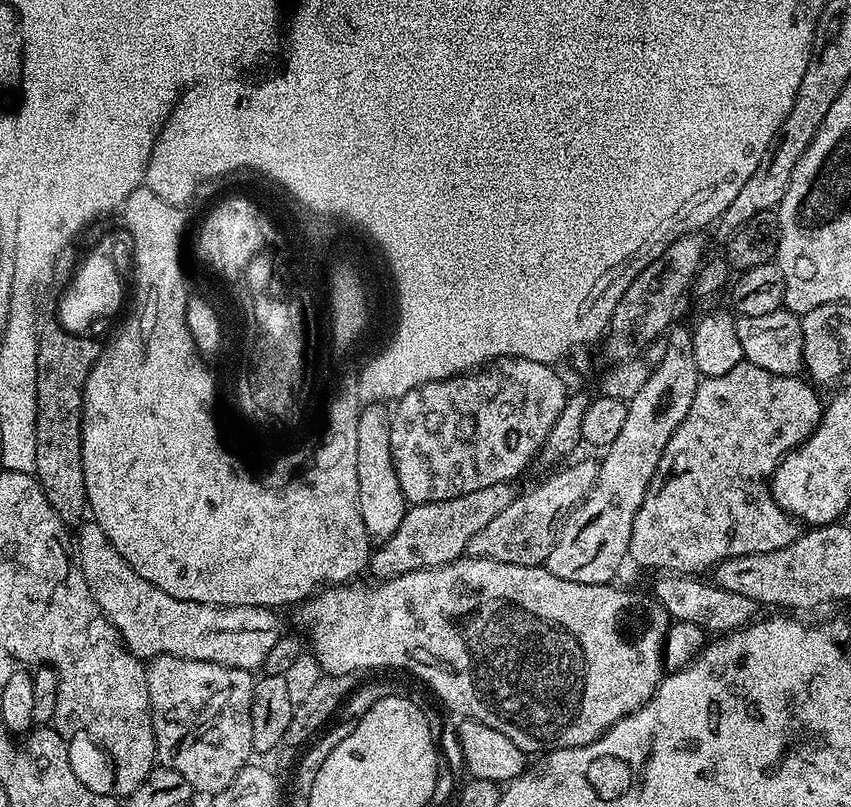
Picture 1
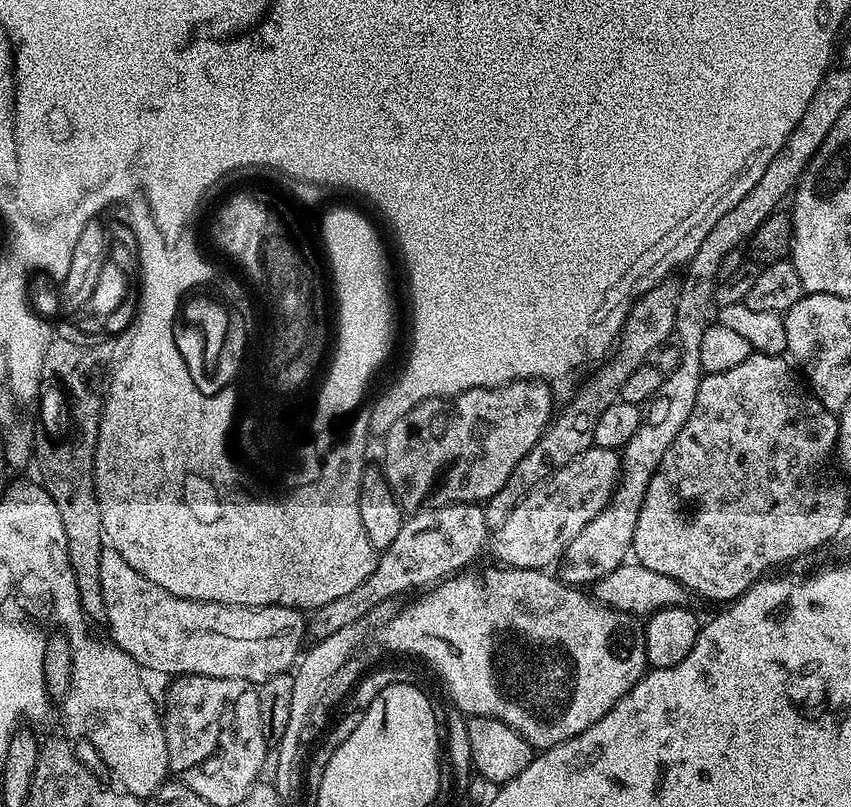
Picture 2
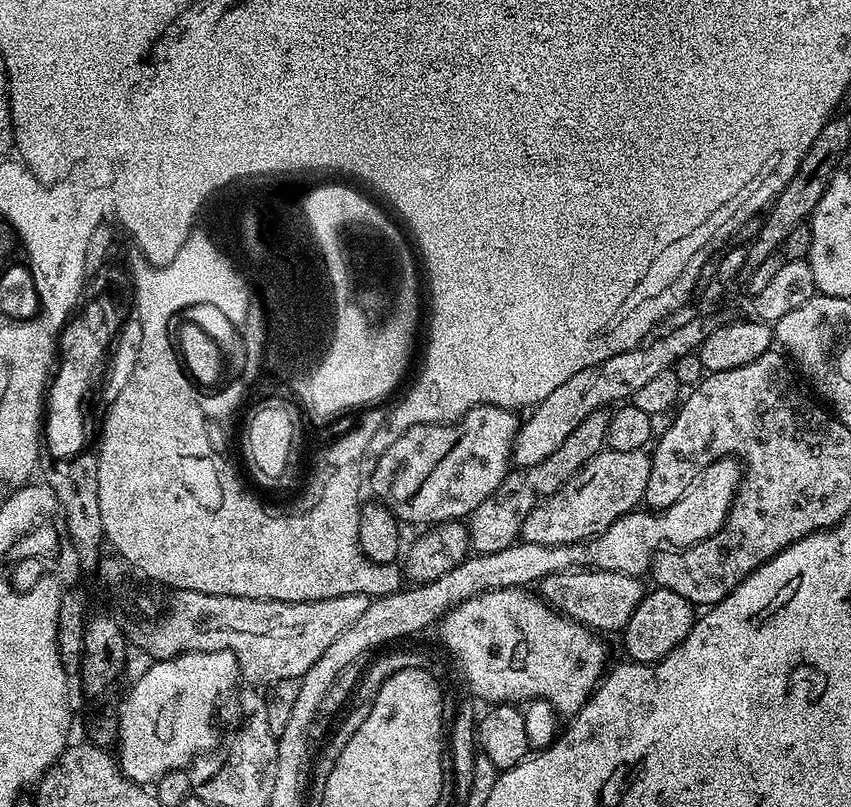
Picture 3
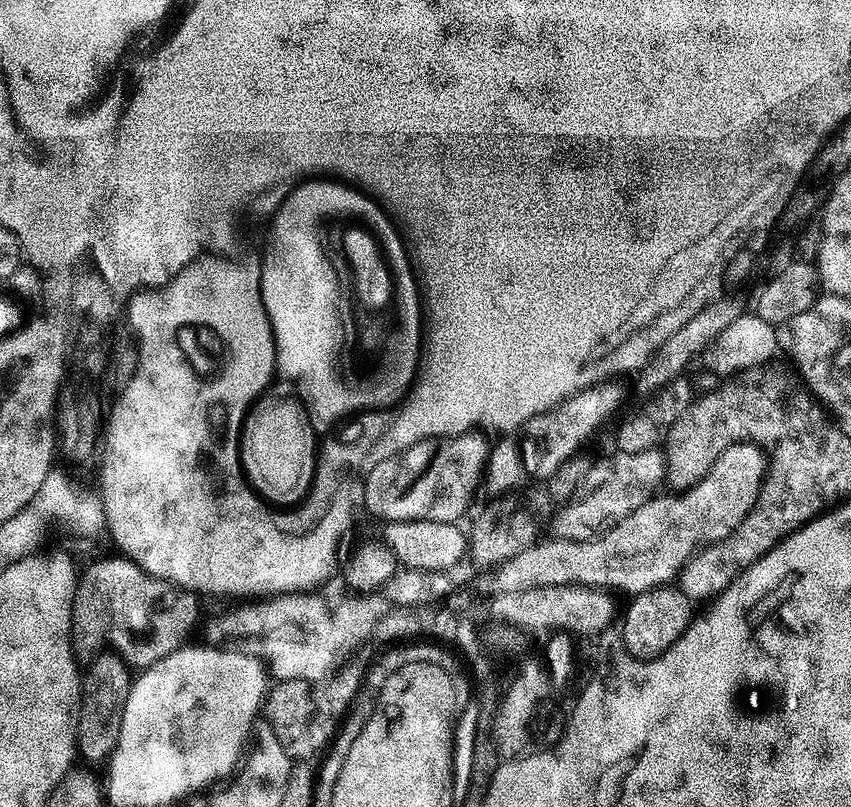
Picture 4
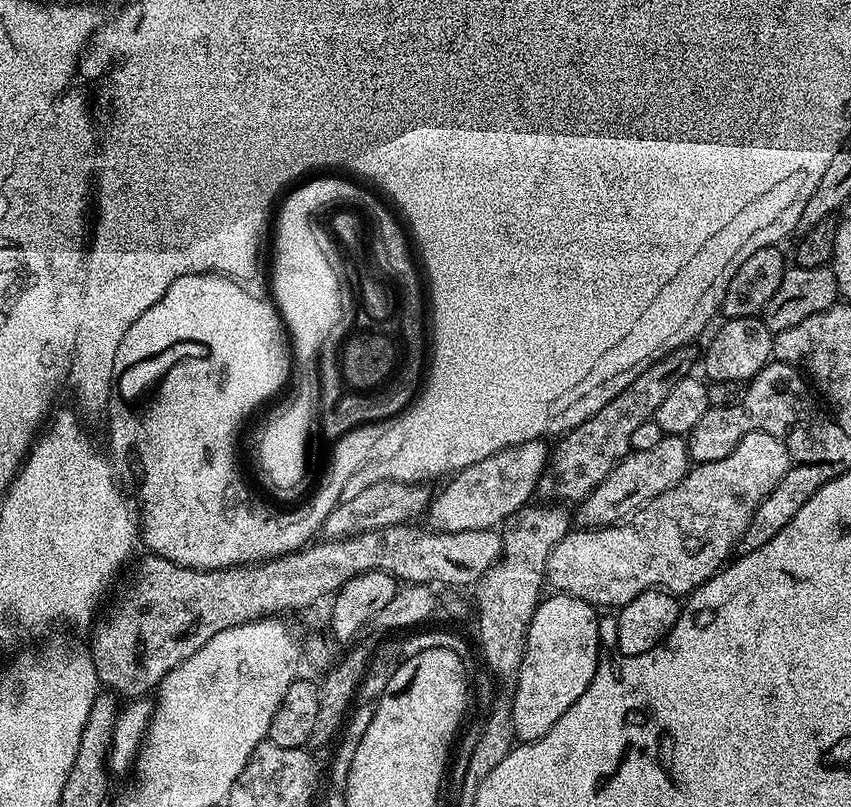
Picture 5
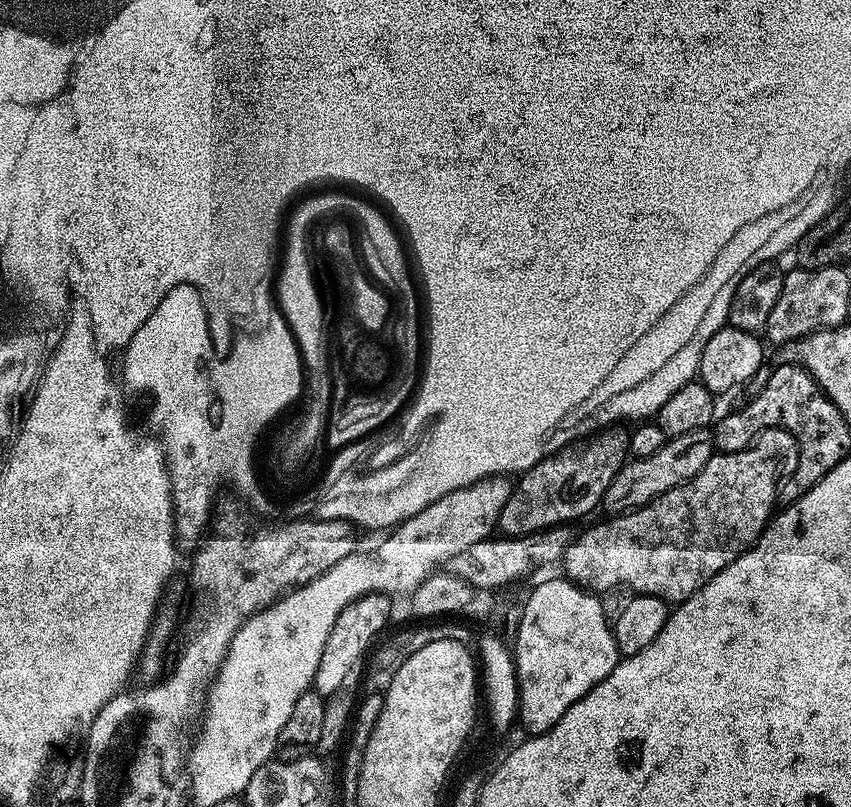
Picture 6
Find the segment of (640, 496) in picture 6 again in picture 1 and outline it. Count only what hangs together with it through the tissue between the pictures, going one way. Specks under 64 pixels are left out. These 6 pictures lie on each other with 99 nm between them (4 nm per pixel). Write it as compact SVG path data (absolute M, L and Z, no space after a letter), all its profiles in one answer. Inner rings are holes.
M595 459L580 460L569 468L564 467L560 466L549 471L552 473L541 484L534 485L529 492L521 491L506 510L502 510L497 517L493 517L486 526L483 526L482 530L478 530L478 534L470 538L467 555L522 566L543 565L556 541L562 517L584 499L598 478L600 469Z

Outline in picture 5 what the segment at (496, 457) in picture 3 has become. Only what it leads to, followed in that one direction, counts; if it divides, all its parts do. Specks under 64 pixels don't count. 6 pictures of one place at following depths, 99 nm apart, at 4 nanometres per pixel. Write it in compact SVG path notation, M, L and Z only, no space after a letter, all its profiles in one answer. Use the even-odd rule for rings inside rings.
M383 480L366 490L356 492L354 498L341 499L339 504L330 510L322 529L329 540L344 540L347 536L357 536L363 532L373 532L389 528L395 524L411 521L411 516L423 517L430 503L430 492L423 483L402 484L397 480Z

